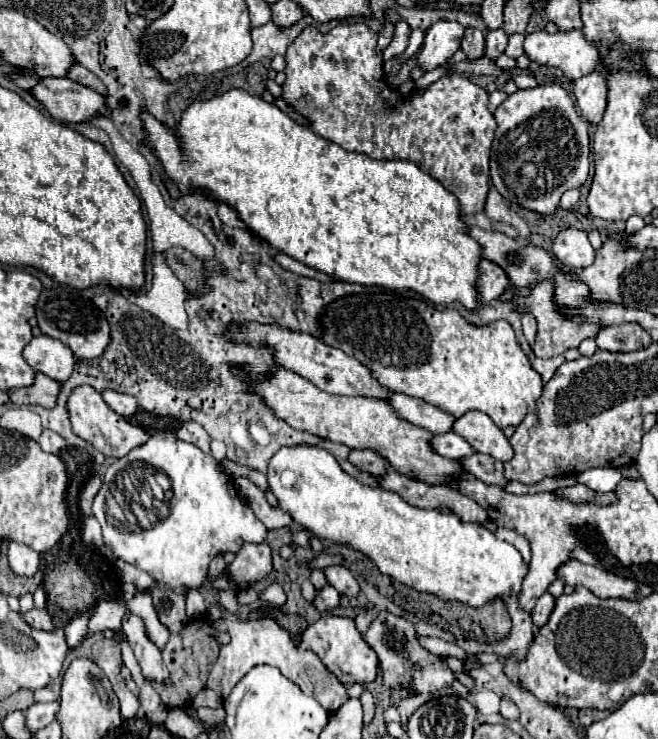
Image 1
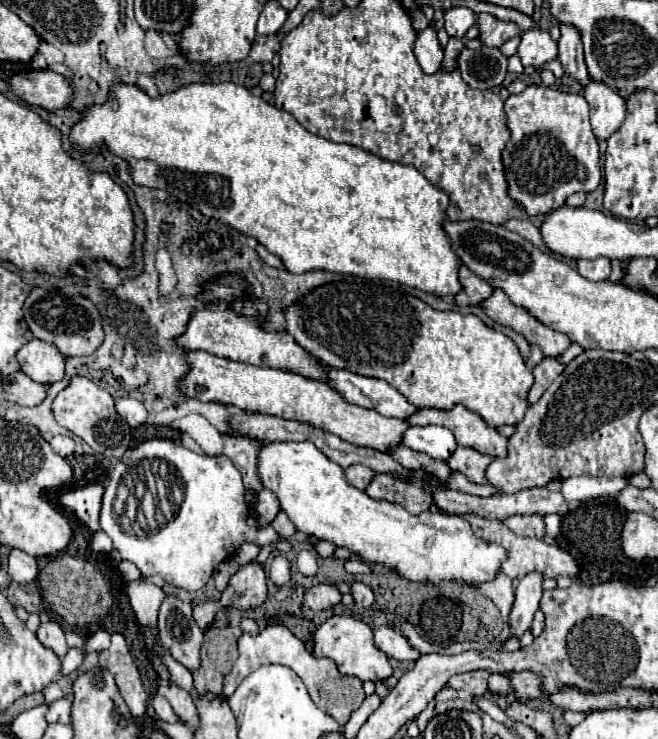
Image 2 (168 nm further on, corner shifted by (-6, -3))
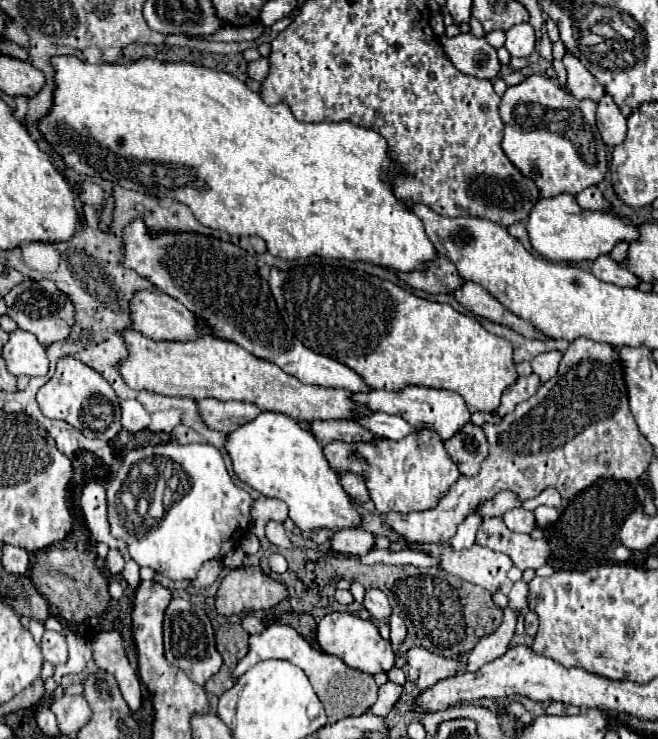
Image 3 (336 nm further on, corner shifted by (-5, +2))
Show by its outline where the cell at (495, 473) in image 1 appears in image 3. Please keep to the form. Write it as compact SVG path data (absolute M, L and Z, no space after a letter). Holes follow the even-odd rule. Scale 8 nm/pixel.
M474 423L464 425L452 439L444 441L444 447L452 461L456 461L462 475L472 477L478 473L480 463L488 455L488 439Z

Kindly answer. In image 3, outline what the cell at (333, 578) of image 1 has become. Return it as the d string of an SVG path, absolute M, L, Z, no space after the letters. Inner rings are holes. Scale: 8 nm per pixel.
M366 589L366 595L364 595L364 607L368 609L368 613L374 617L374 619L388 619L392 609L390 609L390 603L388 603L388 597L384 595L384 591L378 591L378 589Z

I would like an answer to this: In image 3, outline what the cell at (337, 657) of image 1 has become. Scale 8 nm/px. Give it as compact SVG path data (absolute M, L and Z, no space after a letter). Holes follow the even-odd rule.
M328 613L318 623L316 641L324 653L340 657L348 667L364 673L390 671L394 667L394 651L390 641L384 641L378 633L378 627L372 621L364 621L352 613Z

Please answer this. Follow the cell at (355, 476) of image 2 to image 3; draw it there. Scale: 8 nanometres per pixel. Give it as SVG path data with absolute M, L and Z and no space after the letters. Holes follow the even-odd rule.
M346 471L346 473L342 473L340 483L342 483L342 487L346 489L346 493L348 493L352 499L356 499L358 503L368 503L368 501L370 501L370 495L368 495L368 489L366 489L366 483L364 483L362 475Z

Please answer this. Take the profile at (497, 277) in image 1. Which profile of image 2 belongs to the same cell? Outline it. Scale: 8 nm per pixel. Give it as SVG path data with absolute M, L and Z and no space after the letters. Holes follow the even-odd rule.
M465 264L459 266L459 284L461 284L461 290L455 294L457 306L477 306L493 292L491 284L487 284L485 280L479 280Z

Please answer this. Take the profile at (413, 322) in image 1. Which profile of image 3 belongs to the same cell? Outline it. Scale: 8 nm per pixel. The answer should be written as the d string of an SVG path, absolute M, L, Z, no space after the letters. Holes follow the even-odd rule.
M298 265L292 271L270 271L270 291L286 327L308 349L328 355L354 369L372 389L402 391L408 385L456 391L468 405L470 413L494 413L502 399L502 391L518 379L512 359L514 347L508 339L488 333L476 317L462 315L450 305L432 303L412 295L410 291L368 275L346 265Z

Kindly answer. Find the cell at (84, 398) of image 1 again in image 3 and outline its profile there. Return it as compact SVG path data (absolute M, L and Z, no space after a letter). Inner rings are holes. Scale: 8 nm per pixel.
M74 357L58 361L54 377L38 391L38 405L50 419L62 419L90 439L112 441L120 431L120 403L108 381Z

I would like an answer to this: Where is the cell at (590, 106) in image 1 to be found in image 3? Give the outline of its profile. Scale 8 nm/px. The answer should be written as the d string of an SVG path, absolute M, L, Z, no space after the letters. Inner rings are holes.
M608 93L598 101L596 125L608 147L620 145L626 137L626 117L622 115L622 111Z

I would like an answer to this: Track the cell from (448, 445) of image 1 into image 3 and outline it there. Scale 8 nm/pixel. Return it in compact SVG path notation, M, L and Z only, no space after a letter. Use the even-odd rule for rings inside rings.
M374 413L372 417L360 417L356 419L360 425L364 425L368 431L384 437L384 439L404 439L406 435L418 433L416 427L410 427L404 419L398 419L398 415L386 415L386 413Z

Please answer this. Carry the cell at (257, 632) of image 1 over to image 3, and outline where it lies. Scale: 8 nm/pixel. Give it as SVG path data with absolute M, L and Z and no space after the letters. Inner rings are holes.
M272 623L270 627L266 627L262 633L258 635L250 635L250 649L246 653L244 659L238 661L238 665L232 671L232 679L236 681L242 673L246 673L250 667L254 667L258 661L266 661L266 659L286 659L290 663L294 663L296 667L300 667L306 677L310 679L318 699L322 701L326 715L330 719L330 723L336 723L344 717L350 715L362 715L366 713L374 701L376 701L376 683L368 673L362 673L358 669L350 669L342 659L338 659L336 655L328 655L322 651L316 651L308 645L308 641L296 633L296 629L292 629L290 625L282 625L282 623Z

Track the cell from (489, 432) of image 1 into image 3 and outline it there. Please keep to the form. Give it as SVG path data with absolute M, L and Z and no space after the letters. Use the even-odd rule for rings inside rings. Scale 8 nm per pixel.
M406 387L400 393L386 391L386 389L374 389L370 393L354 393L352 395L356 403L370 407L372 411L382 411L388 415L400 415L410 425L418 429L430 429L436 431L444 441L452 439L466 423L470 423L470 411L464 403L464 399L454 391L440 391L430 387Z

